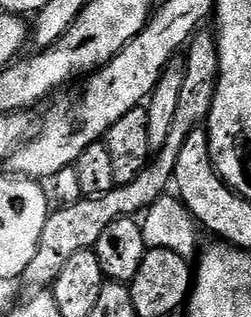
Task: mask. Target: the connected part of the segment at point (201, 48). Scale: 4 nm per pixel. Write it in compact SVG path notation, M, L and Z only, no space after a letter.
M197 32L188 42L183 54L182 91L166 143L158 150L154 159L149 160L148 166L140 172L138 179L134 179L134 183L117 185L101 197L81 197L78 203L70 207L56 207L49 212L46 227L42 227L42 239L38 239L38 251L34 251L34 259L30 259L22 278L23 284L29 285L29 290L47 290L58 279L62 267L66 267L70 255L78 255L78 251L83 249L96 248L102 231L106 231L109 223L114 223L114 219L119 217L136 217L143 214L157 199L169 192L174 166L178 164L178 154L182 152L182 143L186 143L186 135L190 135L190 131L197 129L210 115L216 84L220 78L220 56L216 50L216 38L211 32L204 32Z

